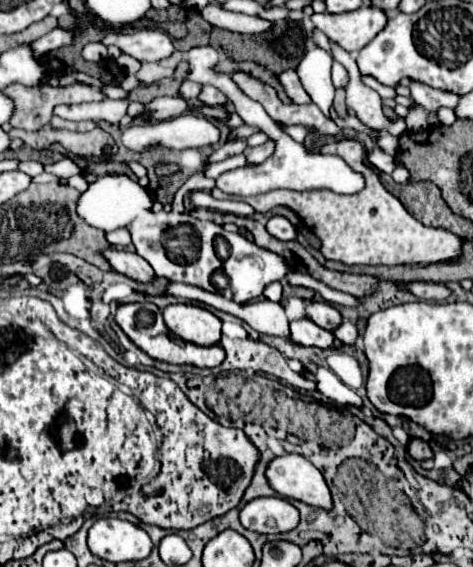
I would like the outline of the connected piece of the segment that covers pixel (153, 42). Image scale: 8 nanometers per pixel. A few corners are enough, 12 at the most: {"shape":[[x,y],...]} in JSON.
{"shape":[[159,29],[131,35],[109,33],[117,45],[139,61],[161,61],[173,53],[171,37]]}

